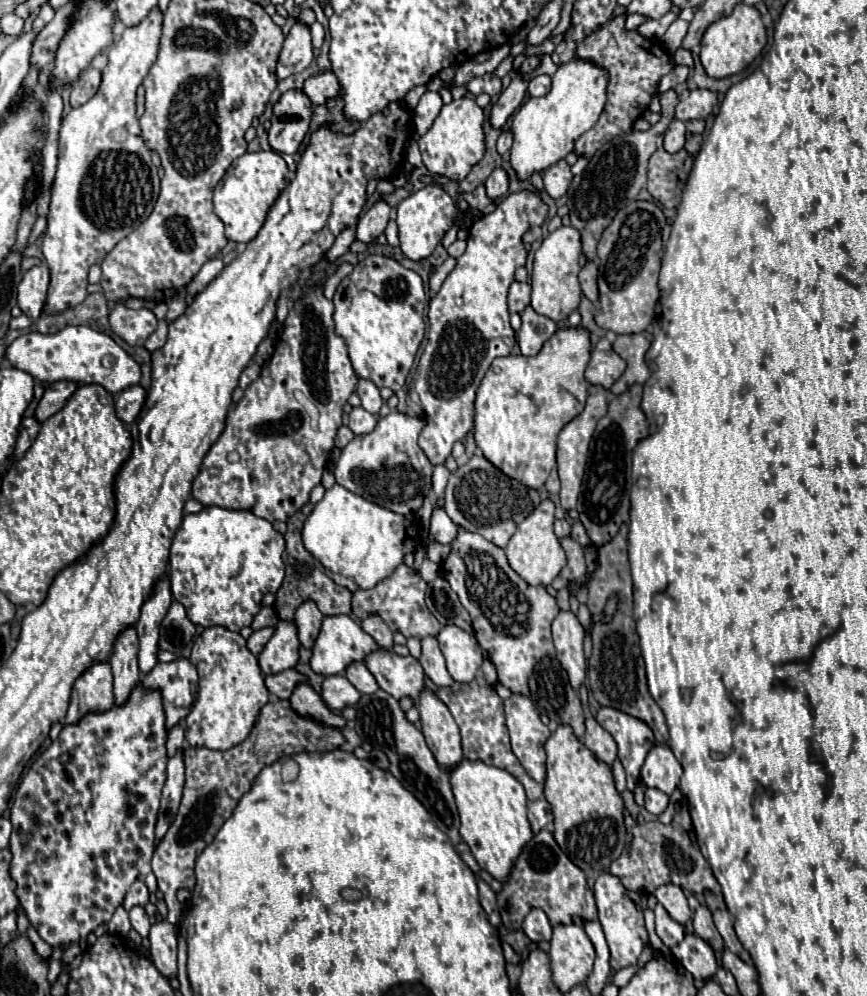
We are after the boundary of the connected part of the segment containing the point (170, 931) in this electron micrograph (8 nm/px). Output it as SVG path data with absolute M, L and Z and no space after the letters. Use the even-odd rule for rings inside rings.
M165 919L153 924L149 932L151 960L155 968L167 978L177 974L177 937L177 926Z

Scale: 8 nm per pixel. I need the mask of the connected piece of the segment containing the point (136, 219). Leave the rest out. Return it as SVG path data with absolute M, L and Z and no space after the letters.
M155 6L145 20L137 26L125 28L123 36L113 44L107 54L107 66L103 68L103 80L97 94L79 108L73 108L65 118L59 132L59 166L53 182L53 196L47 216L47 230L43 234L43 256L51 272L51 284L47 292L45 314L59 314L67 308L81 304L87 298L87 274L91 264L101 264L101 260L115 248L119 240L131 234L149 218L157 196L159 196L159 176L153 166L151 152L143 144L139 120L135 116L135 90L147 76L149 68L157 58L157 46L161 38L163 12Z

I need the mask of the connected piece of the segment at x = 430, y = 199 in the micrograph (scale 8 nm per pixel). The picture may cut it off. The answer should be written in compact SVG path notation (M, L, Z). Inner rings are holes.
M431 184L425 186L411 196L407 196L397 206L397 226L399 226L399 238L401 238L401 250L411 260L423 260L427 258L435 246L443 240L445 232L459 220L459 210L455 206L455 200L443 192L443 188Z

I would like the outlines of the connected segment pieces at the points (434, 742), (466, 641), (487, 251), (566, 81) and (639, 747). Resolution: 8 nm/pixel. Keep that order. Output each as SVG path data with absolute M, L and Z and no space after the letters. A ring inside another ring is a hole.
M425 686L419 694L417 710L421 712L421 732L441 768L449 770L459 764L463 758L461 736L449 708Z
M449 624L441 628L437 640L453 680L471 682L483 662L483 650L477 644L475 634L465 632L455 624Z
M521 190L505 196L497 210L473 222L467 250L457 258L457 266L445 278L441 290L429 304L429 336L413 376L409 408L425 418L427 426L419 436L419 446L431 464L443 464L451 448L471 428L475 418L475 392L487 368L497 356L507 356L515 344L509 324L507 290L515 268L527 260L523 234L531 226L541 226L547 218L547 204L537 192ZM477 330L481 340L477 342ZM439 396L439 398L437 398Z
M573 58L561 64L553 74L551 92L541 98L529 98L513 116L513 146L511 166L521 180L527 180L533 172L543 172L557 160L565 158L577 138L587 132L603 112L607 100L607 70L591 60Z
M601 706L597 712L597 722L613 736L619 748L619 760L627 774L627 788L633 790L639 782L639 772L645 762L647 752L653 748L653 730L639 718L633 718L621 710Z

